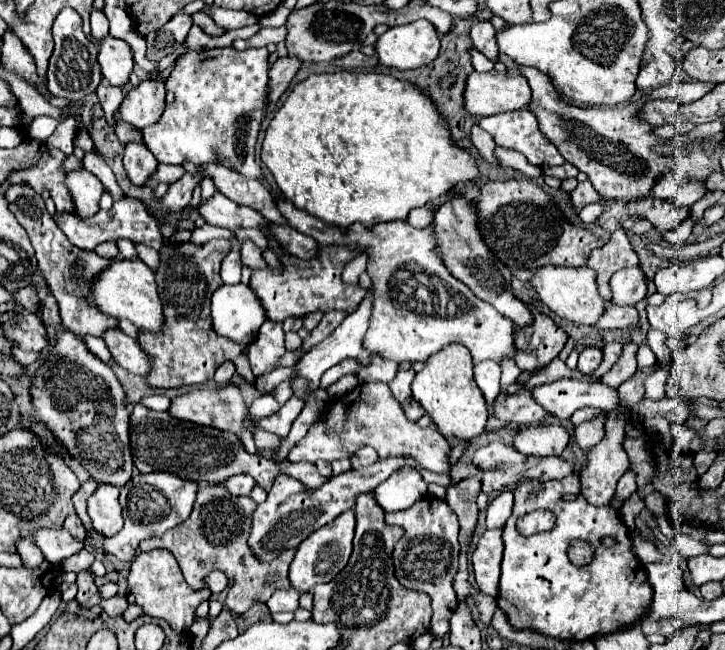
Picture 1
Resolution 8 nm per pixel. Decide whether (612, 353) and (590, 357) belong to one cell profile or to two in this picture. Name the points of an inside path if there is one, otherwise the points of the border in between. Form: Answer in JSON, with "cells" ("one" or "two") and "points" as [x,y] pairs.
{"cells":"two","points":[[592,374],[603,363],[604,352],[602,347]]}

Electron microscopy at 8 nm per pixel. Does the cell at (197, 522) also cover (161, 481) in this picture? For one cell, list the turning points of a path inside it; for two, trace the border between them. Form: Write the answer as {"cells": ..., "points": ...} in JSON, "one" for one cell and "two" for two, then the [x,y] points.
{"cells":"two","points":[[139,547],[143,540],[162,536],[167,530],[185,522],[191,515],[198,489]]}

